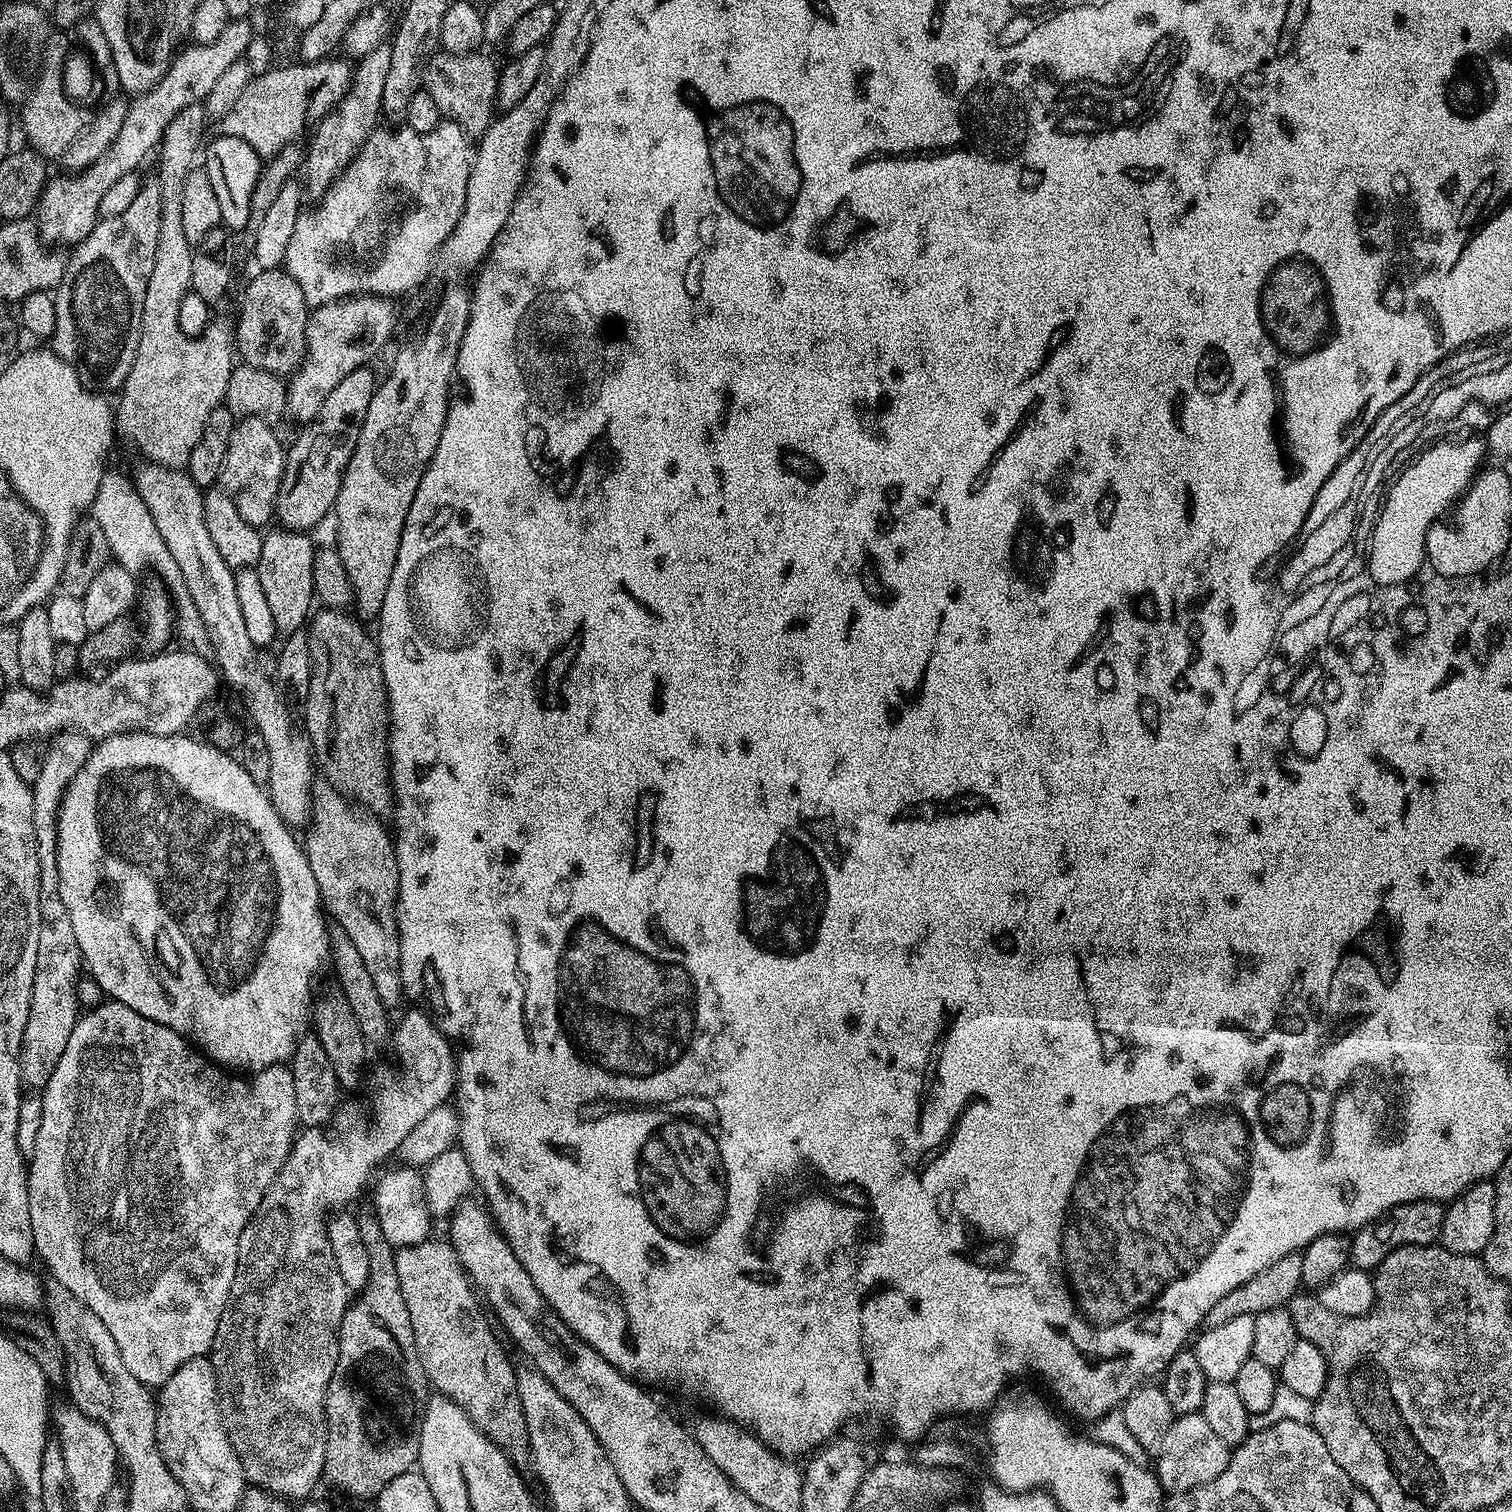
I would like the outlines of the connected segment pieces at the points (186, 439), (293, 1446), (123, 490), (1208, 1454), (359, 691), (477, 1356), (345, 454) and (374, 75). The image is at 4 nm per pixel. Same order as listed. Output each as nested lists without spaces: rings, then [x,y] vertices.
[[[203,103],[187,106],[170,122],[158,148],[160,162],[156,183],[162,203],[158,249],[143,302],[138,354],[118,393],[120,408],[118,404],[114,416],[115,431],[119,435],[121,432],[148,459],[145,461],[175,470],[187,465],[194,446],[198,446],[198,438],[202,438],[202,429],[206,427],[210,413],[224,404],[226,386],[230,386],[234,367],[234,324],[231,319],[213,319],[204,335],[187,336],[179,329],[175,316],[175,305],[192,284],[190,266],[194,248],[183,233],[183,184],[197,163],[207,120]]]
[[[419,1011],[406,1013],[391,1029],[390,1045],[400,1059],[400,1073],[381,1078],[372,1096],[372,1117],[364,1116],[356,1104],[344,1104],[327,1130],[320,1126],[305,1127],[293,1140],[286,1162],[278,1170],[274,1182],[270,1182],[238,1242],[234,1282],[218,1322],[210,1359],[220,1388],[224,1425],[240,1456],[245,1481],[289,1502],[307,1501],[324,1475],[324,1399],[338,1358],[340,1323],[350,1303],[350,1289],[342,1274],[338,1274],[338,1262],[334,1262],[334,1250],[330,1250],[326,1217],[333,1210],[348,1206],[363,1190],[372,1167],[386,1159],[395,1148],[397,1151],[406,1134],[410,1134],[430,1110],[445,1107],[456,1091],[458,1056],[453,1041],[440,1033],[427,1011]]]
[[[105,471],[98,486],[98,494],[94,494],[90,516],[98,522],[98,526],[102,526],[102,534],[106,534],[113,561],[133,574],[140,574],[143,568],[152,567],[165,580],[163,583],[174,601],[174,624],[178,629],[179,639],[181,636],[188,646],[196,646],[199,640],[203,641],[204,627],[198,618],[198,610],[182,582],[178,562],[170,558],[170,550],[166,550],[166,542],[162,542],[162,534],[158,534],[158,526],[154,526],[154,518],[150,510],[146,510],[146,502],[142,502],[133,481],[129,477],[127,480],[120,472]]]
[[[1191,1412],[1173,1419],[1157,1453],[1154,1471],[1165,1493],[1185,1492],[1218,1478],[1218,1474],[1222,1474],[1229,1465],[1230,1456],[1231,1447],[1211,1429],[1206,1418],[1199,1412]]]
[[[321,607],[319,611],[306,628],[310,646],[310,686],[302,705],[302,728],[312,744],[319,767],[320,764],[324,767],[327,783],[361,809],[384,818],[393,807],[394,797],[388,762],[388,687],[382,678],[380,649],[377,641],[364,633],[365,625],[359,619],[348,617],[345,611],[335,612],[333,608]]]
[[[429,1238],[405,1248],[395,1249],[398,1282],[402,1286],[406,1310],[410,1310],[410,1330],[414,1330],[414,1346],[418,1350],[424,1373],[428,1376],[428,1383],[439,1395],[462,1406],[470,1422],[474,1422],[474,1426],[478,1426],[478,1430],[489,1436],[513,1461],[527,1461],[530,1456],[528,1431],[524,1411],[516,1393],[514,1367],[512,1368],[511,1362],[504,1357],[504,1352],[488,1325],[489,1317],[484,1317],[476,1305],[477,1293],[467,1272],[460,1266],[458,1254],[447,1239],[436,1239]]]
[[[365,366],[354,370],[354,374],[346,374],[346,378],[334,386],[330,398],[322,402],[322,410],[318,410],[311,424],[301,431],[304,433],[293,442],[292,448],[290,444],[287,449],[284,477],[274,509],[275,519],[281,520],[285,529],[307,533],[312,530],[308,528],[322,523],[324,515],[335,509],[338,490],[354,454],[360,427],[362,422],[366,422],[366,414],[370,410],[370,398],[376,393],[378,376],[372,370]]]
[[[381,46],[370,50],[370,54],[359,57],[348,92],[335,108],[315,125],[316,133],[313,134],[308,148],[306,147],[302,165],[303,176],[305,175],[303,183],[309,197],[323,196],[324,191],[342,175],[344,167],[356,157],[356,151],[366,142],[366,138],[371,132],[376,131],[382,116],[380,110],[382,89],[386,82],[386,74],[390,71],[390,52],[391,47]]]

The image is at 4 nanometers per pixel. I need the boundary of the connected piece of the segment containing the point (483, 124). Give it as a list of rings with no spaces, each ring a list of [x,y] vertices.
[[[440,50],[430,57],[422,69],[423,91],[434,98],[441,117],[458,125],[472,138],[478,138],[487,130],[494,119],[496,108],[496,91],[500,77],[498,64],[484,55],[483,51],[450,54]]]

